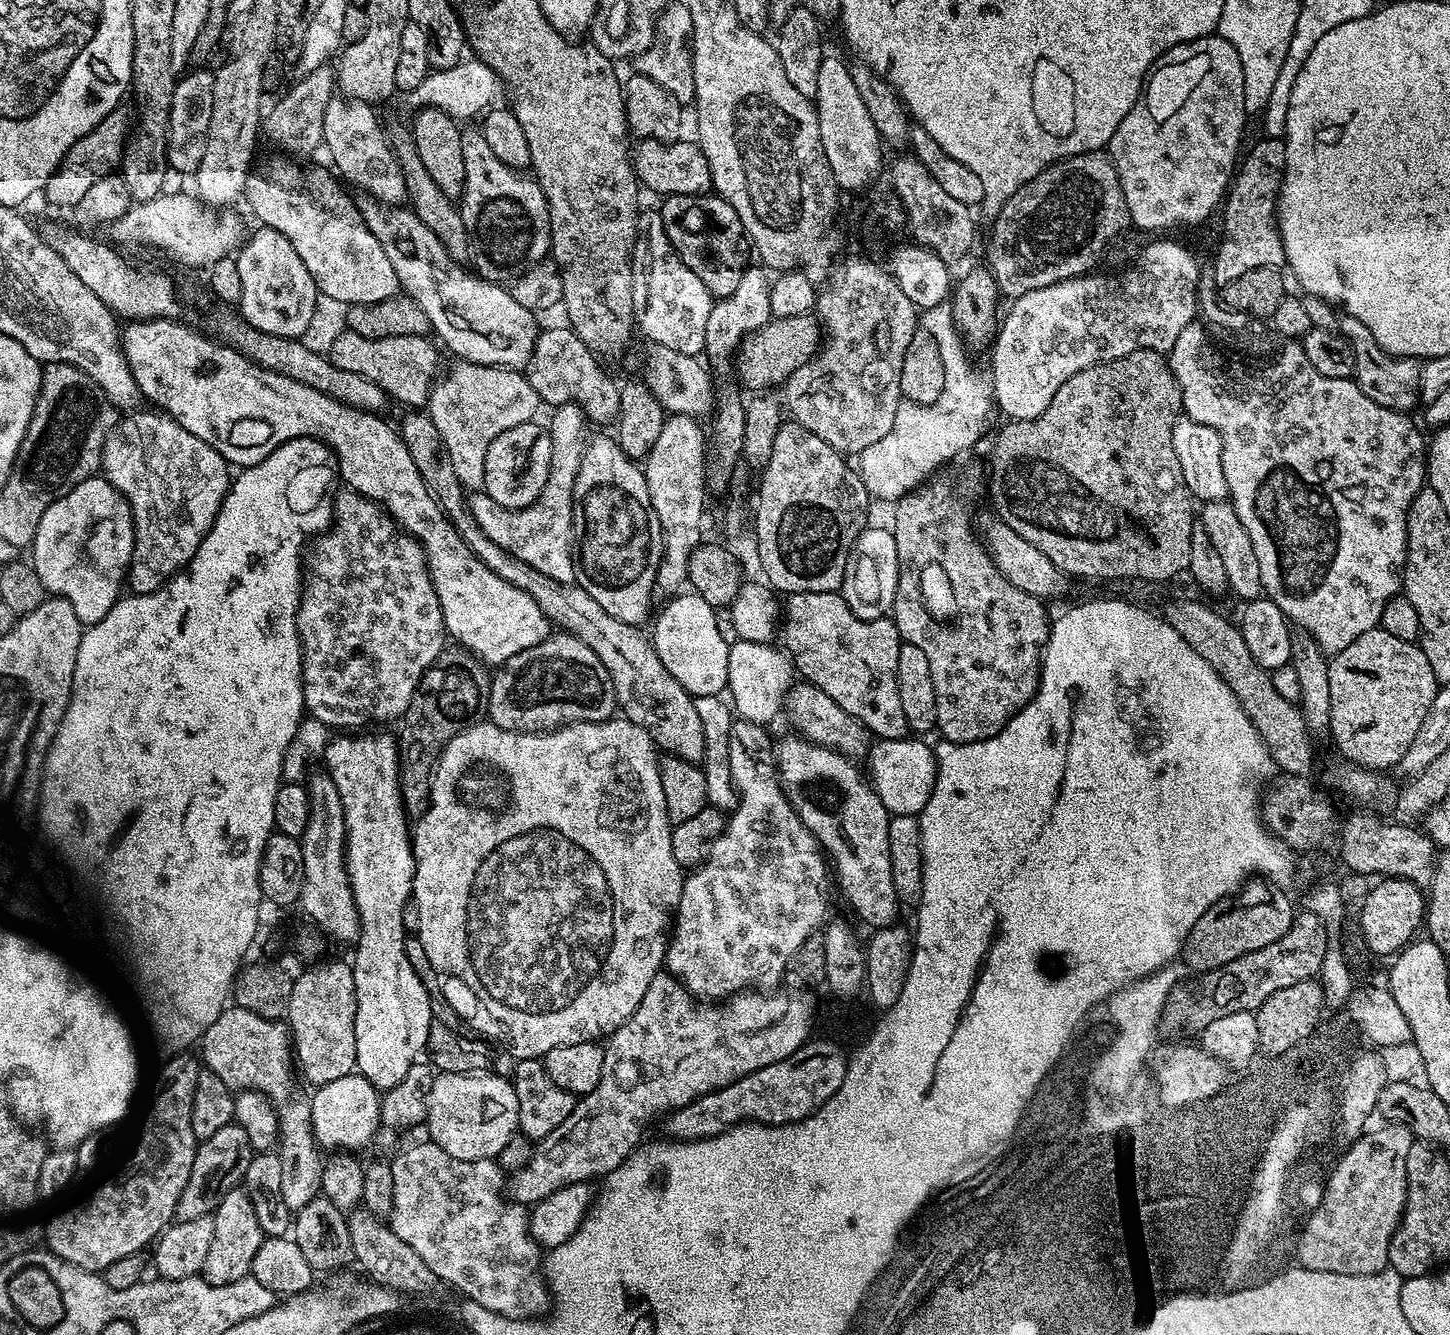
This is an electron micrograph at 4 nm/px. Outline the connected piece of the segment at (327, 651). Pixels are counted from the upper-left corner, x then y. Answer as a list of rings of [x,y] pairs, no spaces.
[[[351,490],[337,491],[334,499],[334,519],[330,527],[316,540],[312,553],[307,553],[306,567],[302,572],[302,587],[300,589],[300,605],[296,611],[296,629],[300,635],[302,649],[302,675],[304,678],[304,706],[310,710],[315,719],[322,721],[329,729],[346,728],[342,730],[356,730],[359,724],[368,724],[371,720],[399,721],[404,711],[410,706],[410,698],[414,690],[420,685],[424,671],[430,665],[437,663],[441,652],[445,651],[446,633],[444,618],[438,594],[432,585],[432,575],[428,572],[428,563],[424,560],[424,550],[415,536],[403,531],[387,511],[375,500],[366,498]]]

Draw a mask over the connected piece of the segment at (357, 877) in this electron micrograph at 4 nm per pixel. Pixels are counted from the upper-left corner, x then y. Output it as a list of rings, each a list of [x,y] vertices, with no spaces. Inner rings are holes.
[[[380,732],[377,736],[356,736],[360,734],[346,734],[338,748],[329,747],[324,760],[327,760],[327,771],[334,778],[334,786],[338,786],[338,798],[342,798],[342,810],[344,811],[344,863],[348,865],[348,881],[354,894],[354,902],[360,919],[360,934],[358,943],[355,945],[356,957],[350,960],[352,973],[354,974],[354,990],[356,991],[356,1013],[354,1014],[354,1044],[356,1046],[356,1072],[366,1077],[376,1089],[387,1090],[398,1086],[402,1078],[406,1078],[406,1070],[410,1070],[412,1064],[417,1063],[416,1056],[425,1051],[428,1046],[428,1035],[430,1026],[434,1022],[432,1016],[432,1000],[428,997],[428,988],[420,981],[408,952],[404,949],[404,911],[409,911],[412,900],[412,879],[416,873],[416,854],[412,850],[412,836],[410,835],[410,821],[404,815],[403,798],[400,797],[400,752],[398,751],[398,740],[395,735],[387,736]]]

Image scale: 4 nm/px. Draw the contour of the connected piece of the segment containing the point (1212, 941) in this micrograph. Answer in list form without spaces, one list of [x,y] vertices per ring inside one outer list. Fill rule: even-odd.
[[[1249,879],[1235,898],[1222,899],[1206,910],[1206,914],[1194,922],[1194,930],[1190,930],[1184,943],[1185,966],[1193,968],[1196,974],[1213,972],[1226,966],[1226,962],[1234,962],[1234,958],[1242,958],[1242,954],[1262,950],[1262,946],[1270,946],[1270,942],[1278,942],[1278,938],[1285,936],[1294,919],[1292,900],[1284,892],[1272,896],[1268,887],[1267,879]]]

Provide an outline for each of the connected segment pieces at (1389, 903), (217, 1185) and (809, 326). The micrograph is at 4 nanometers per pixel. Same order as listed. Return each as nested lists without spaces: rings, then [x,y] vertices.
[[[1377,879],[1376,885],[1366,896],[1359,920],[1367,951],[1374,957],[1395,957],[1400,949],[1412,943],[1416,932],[1421,931],[1426,920],[1426,898],[1422,888],[1414,881],[1404,879]]]
[[[233,1122],[207,1141],[208,1153],[201,1155],[192,1167],[192,1175],[182,1198],[176,1204],[175,1217],[181,1220],[200,1220],[203,1216],[212,1216],[220,1200],[227,1192],[237,1191],[240,1179],[249,1175],[254,1163],[254,1153],[246,1138],[246,1130]]]
[[[815,315],[773,318],[741,342],[735,353],[734,372],[740,375],[749,393],[760,394],[771,389],[771,384],[783,385],[798,366],[816,355],[821,344],[822,324]]]

